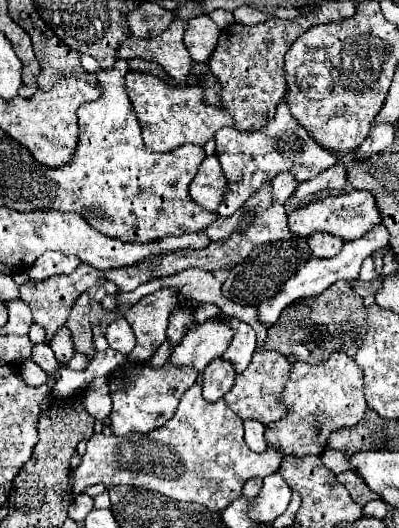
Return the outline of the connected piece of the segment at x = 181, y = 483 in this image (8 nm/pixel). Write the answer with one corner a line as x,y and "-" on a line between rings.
199,376
197,382
189,388
189,392
183,394
179,408
175,416
161,428
143,434
143,436
103,436
103,434
93,434
91,440
87,442
87,452
81,458
81,464
71,470
69,486
73,494
83,494
89,486
95,484
105,484
115,486
115,484
129,484
129,486
141,486
147,490
161,492
173,500
181,502
197,502
209,508
211,512
219,512
225,508
229,502
241,496
243,484
249,478
261,478
265,474
277,472
283,452
277,452
275,446
269,446
263,454
255,454
249,450
249,446
243,440
243,420
231,412
231,408
219,400
219,402
205,402
201,392
203,392
203,378

